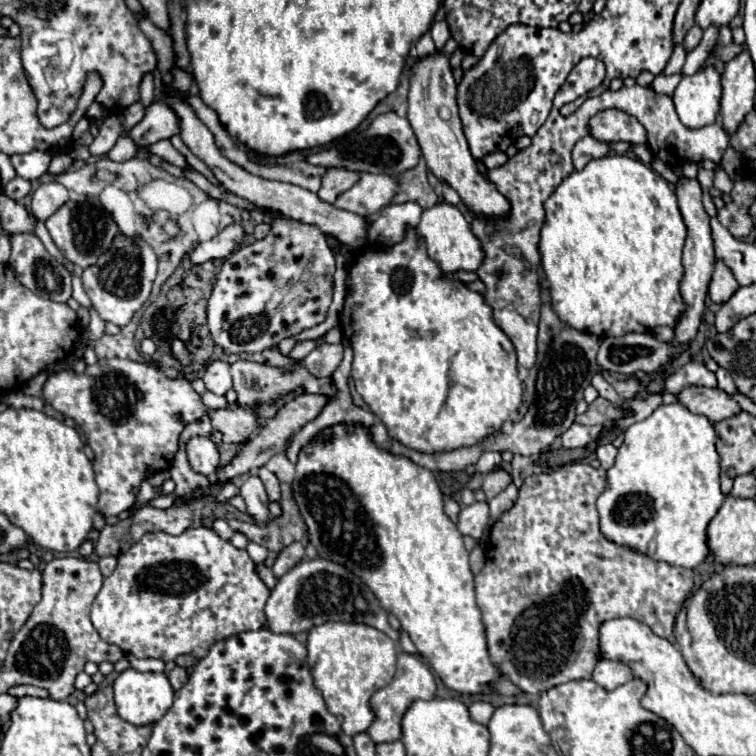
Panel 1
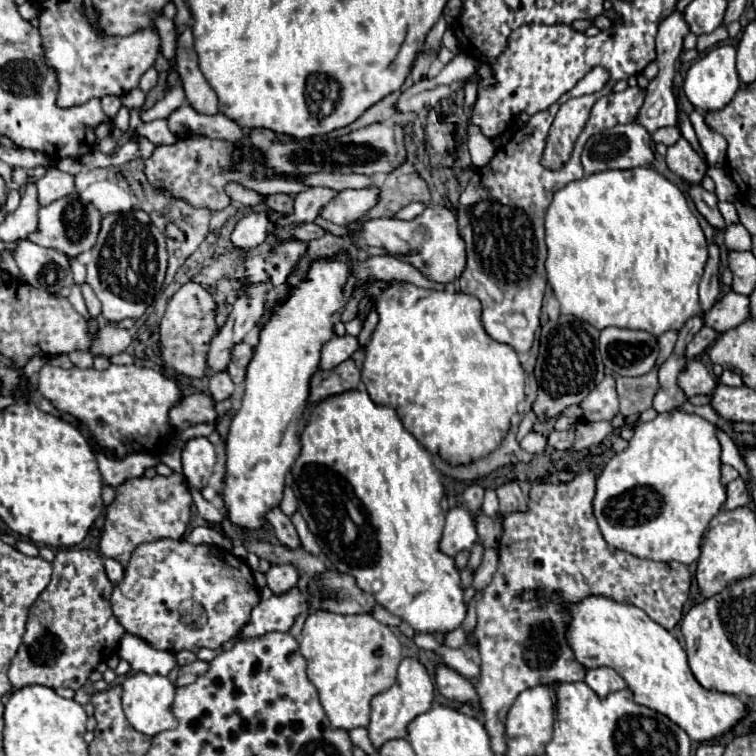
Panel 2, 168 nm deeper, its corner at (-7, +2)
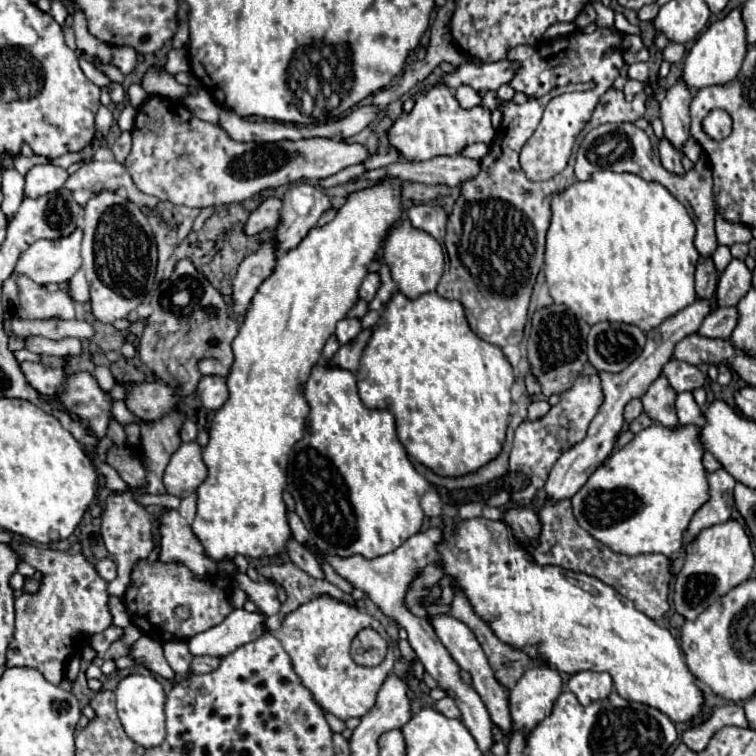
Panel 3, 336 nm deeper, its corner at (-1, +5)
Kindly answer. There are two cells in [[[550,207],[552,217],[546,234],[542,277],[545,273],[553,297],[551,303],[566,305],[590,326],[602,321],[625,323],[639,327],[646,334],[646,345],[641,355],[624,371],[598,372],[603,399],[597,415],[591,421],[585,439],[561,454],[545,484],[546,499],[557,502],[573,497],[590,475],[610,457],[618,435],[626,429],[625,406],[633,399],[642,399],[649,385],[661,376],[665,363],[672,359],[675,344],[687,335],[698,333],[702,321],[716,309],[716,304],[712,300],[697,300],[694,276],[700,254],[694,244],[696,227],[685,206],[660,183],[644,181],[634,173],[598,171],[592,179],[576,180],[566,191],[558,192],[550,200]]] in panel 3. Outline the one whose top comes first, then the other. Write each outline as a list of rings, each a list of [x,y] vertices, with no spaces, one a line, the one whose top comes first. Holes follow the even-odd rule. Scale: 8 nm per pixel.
[[[598,171],[598,173],[592,175],[592,179],[585,181],[576,180],[576,183],[566,188],[566,191],[558,192],[558,195],[555,195],[550,200],[550,207],[552,209],[552,217],[546,234],[542,277],[545,273],[547,285],[549,285],[551,297],[553,297],[553,299],[550,299],[551,303],[566,305],[569,310],[583,318],[590,326],[602,321],[625,323],[639,327],[646,334],[697,300],[694,276],[700,254],[697,252],[694,244],[696,227],[693,221],[691,221],[691,217],[687,214],[685,206],[679,203],[660,183],[644,181],[641,179],[641,176],[634,175],[634,173]]]
[[[696,300],[692,305],[681,309],[673,317],[666,319],[661,325],[654,327],[652,331],[648,331],[646,333],[646,345],[643,346],[641,355],[637,356],[637,359],[631,362],[628,367],[625,367],[624,371],[619,373],[598,372],[601,389],[603,389],[601,406],[591,421],[585,439],[577,445],[573,445],[566,453],[561,454],[561,457],[551,468],[544,488],[545,493],[547,493],[547,500],[557,502],[573,497],[585,485],[590,475],[610,457],[610,454],[615,450],[618,435],[626,429],[624,422],[625,406],[633,399],[642,399],[649,385],[661,376],[665,363],[672,359],[675,344],[682,341],[687,335],[698,333],[702,321],[713,309],[716,309],[715,301]]]

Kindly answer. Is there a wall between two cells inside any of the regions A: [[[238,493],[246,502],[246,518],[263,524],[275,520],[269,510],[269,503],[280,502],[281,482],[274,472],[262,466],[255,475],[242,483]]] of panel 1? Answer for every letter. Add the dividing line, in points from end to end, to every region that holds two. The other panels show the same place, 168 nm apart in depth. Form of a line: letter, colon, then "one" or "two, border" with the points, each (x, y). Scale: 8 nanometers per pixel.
A: two, border (256, 473), (263, 484), (269, 502)

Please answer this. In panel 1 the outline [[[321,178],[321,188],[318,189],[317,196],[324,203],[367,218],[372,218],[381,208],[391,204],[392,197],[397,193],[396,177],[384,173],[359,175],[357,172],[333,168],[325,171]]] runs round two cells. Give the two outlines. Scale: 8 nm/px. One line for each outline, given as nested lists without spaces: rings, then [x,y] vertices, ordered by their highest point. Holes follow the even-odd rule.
[[[333,168],[325,171],[321,178],[321,188],[318,189],[317,196],[324,203],[333,204],[340,193],[346,192],[358,181],[359,173]]]
[[[367,173],[359,175],[358,181],[346,192],[340,193],[333,205],[341,210],[372,218],[381,208],[391,204],[396,193],[396,177],[384,173]]]

